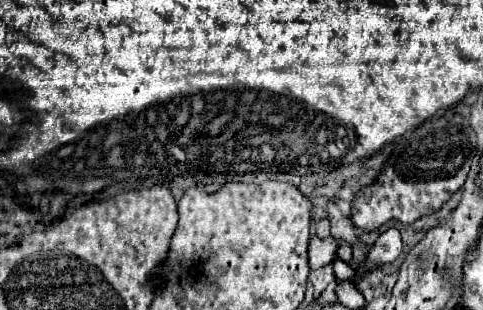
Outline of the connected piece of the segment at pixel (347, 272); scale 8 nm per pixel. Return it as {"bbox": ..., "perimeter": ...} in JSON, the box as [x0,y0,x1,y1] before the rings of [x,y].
{"bbox":[333,260,357,284],"perimeter":[[[335,260],[333,262],[333,270],[335,270],[337,280],[347,280],[351,284],[357,284],[357,272],[355,272],[355,268],[351,268],[349,264],[345,264],[343,260]]]}

